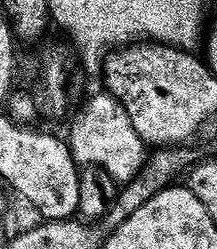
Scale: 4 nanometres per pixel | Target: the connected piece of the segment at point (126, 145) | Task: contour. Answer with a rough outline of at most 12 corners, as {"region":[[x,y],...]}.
{"region":[[108,93],[67,134],[73,159],[118,185],[144,172],[147,145]]}

